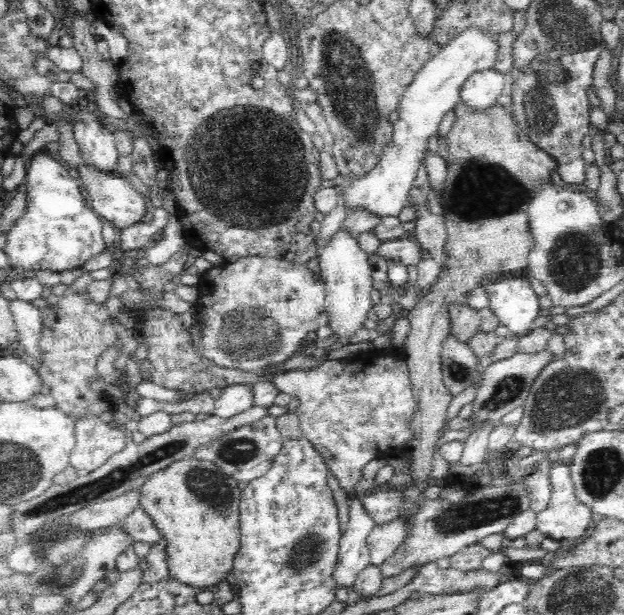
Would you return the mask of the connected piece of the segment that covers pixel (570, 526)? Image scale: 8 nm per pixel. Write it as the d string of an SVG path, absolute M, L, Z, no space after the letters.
M563 462L554 463L548 474L550 484L550 501L547 508L537 513L535 529L543 534L543 537L554 538L556 541L568 545L582 538L584 532L592 522L592 510L583 506L574 495L574 484L570 475L569 464Z

